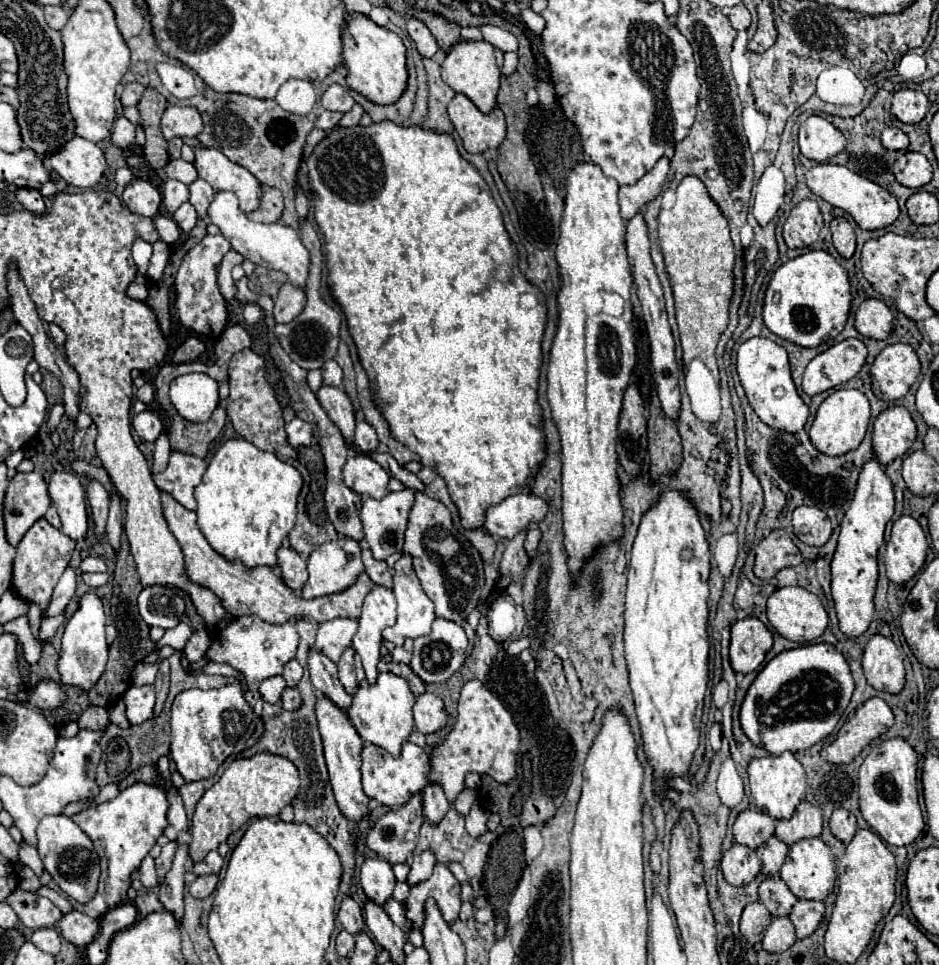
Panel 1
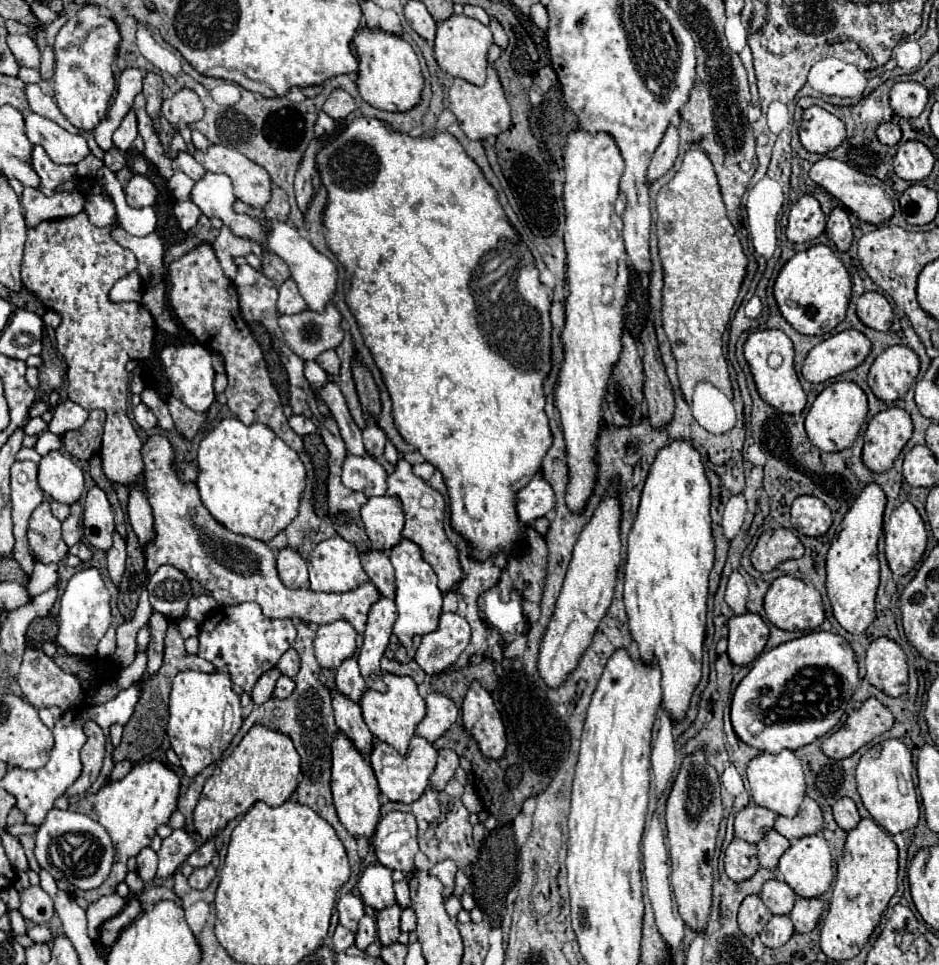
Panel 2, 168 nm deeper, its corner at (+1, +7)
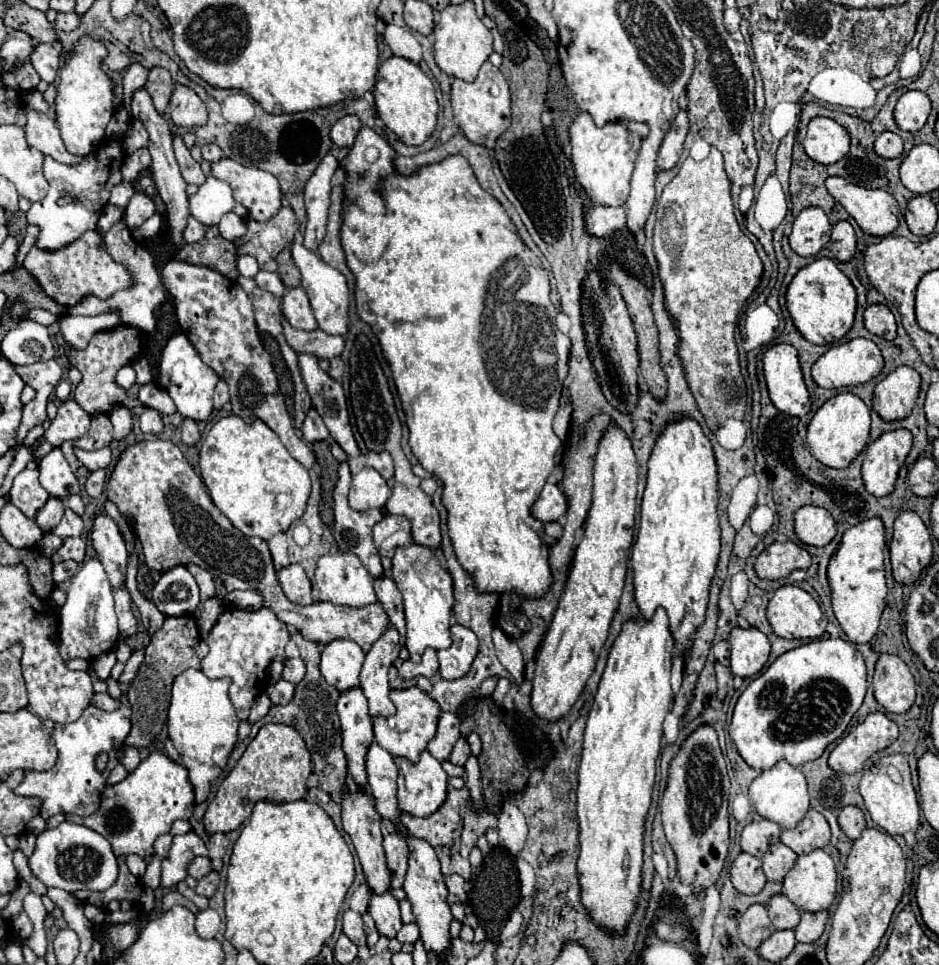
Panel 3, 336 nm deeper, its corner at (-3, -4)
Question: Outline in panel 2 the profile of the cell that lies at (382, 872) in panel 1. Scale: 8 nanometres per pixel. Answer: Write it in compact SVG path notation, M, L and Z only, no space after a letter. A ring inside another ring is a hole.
M371 865L363 871L359 881L359 891L361 891L363 903L373 907L375 911L395 905L391 871L383 865Z

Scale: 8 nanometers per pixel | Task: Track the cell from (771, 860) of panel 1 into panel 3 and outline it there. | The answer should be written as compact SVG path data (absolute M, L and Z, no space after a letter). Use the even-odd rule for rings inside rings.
M781 842L773 844L761 858L767 880L781 882L785 878L785 874L791 870L791 866L795 864L795 858L797 858L797 854L791 848L787 848L785 844L781 844Z

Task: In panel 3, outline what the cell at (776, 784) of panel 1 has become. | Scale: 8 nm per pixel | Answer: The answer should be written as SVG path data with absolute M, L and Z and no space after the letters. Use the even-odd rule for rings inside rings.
M781 760L773 768L763 770L749 786L749 796L755 804L755 810L761 818L777 822L781 828L795 828L799 820L803 820L805 812L810 808L810 797L807 794L807 782L799 768Z

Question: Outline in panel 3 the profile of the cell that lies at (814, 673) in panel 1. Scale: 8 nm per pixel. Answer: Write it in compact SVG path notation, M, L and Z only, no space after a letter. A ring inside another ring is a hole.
M819 638L799 648L793 648L791 652L785 652L761 676L751 680L751 684L745 688L735 704L729 736L735 742L743 760L755 770L767 770L779 760L787 760L791 766L801 766L805 762L817 760L823 750L845 732L849 720L863 704L865 692L865 662L857 648L841 638Z

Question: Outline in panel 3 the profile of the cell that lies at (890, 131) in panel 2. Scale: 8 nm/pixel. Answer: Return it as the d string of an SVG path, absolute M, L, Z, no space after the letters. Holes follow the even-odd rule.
M883 132L875 140L875 152L881 158L897 158L903 152L903 140L895 132Z

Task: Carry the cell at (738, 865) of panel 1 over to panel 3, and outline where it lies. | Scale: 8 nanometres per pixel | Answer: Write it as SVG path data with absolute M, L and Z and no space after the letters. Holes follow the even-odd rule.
M741 852L731 864L731 882L741 894L757 894L765 886L767 878L761 868L761 860Z

